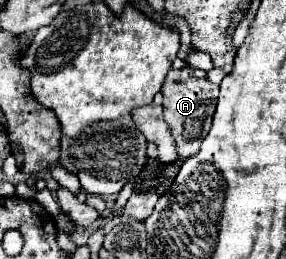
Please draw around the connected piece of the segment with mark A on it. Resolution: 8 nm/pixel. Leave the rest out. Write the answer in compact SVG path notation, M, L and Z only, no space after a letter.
M183 66L179 70L171 70L165 78L165 84L161 88L163 94L163 114L165 122L171 126L173 138L177 142L177 154L181 160L191 158L199 152L201 140L209 134L211 118L215 114L215 102L219 96L219 86L209 82L203 70Z

